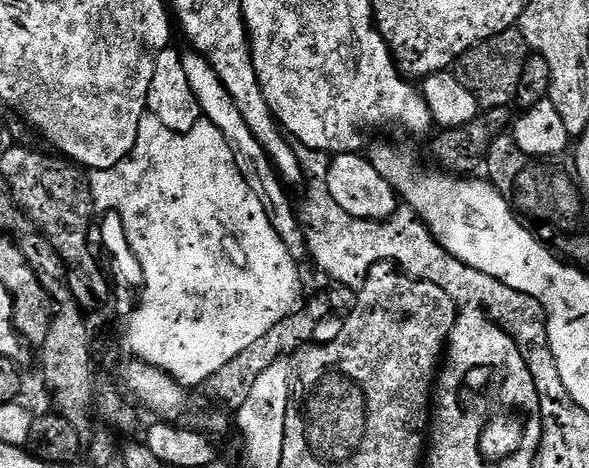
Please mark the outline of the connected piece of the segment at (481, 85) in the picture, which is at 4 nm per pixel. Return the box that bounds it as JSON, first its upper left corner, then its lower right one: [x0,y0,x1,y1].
[454,26,529,109]

